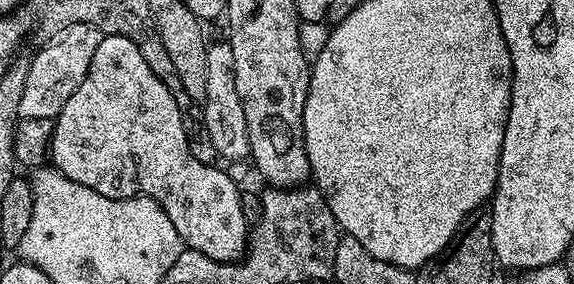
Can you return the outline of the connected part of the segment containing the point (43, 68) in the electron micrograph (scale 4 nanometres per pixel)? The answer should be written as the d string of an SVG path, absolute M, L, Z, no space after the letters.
M73 23L60 33L41 44L38 52L33 52L28 69L28 81L24 85L24 98L20 100L19 116L24 119L44 117L57 119L60 109L64 109L68 97L80 89L80 81L88 73L88 65L92 65L92 57L96 53L96 45L100 45L103 34L92 25Z

